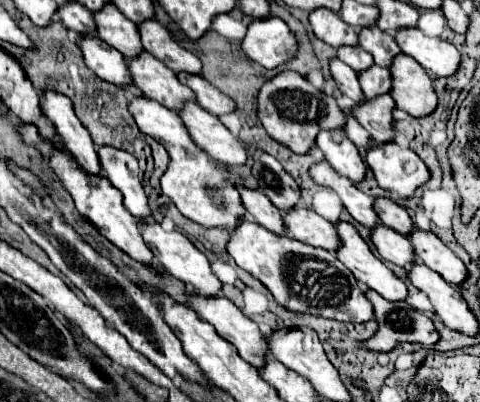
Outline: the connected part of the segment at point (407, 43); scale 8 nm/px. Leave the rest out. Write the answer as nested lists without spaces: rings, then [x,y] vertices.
[[[399,29],[395,39],[401,51],[419,61],[431,77],[447,77],[459,71],[461,55],[449,41],[427,37],[421,29]]]

